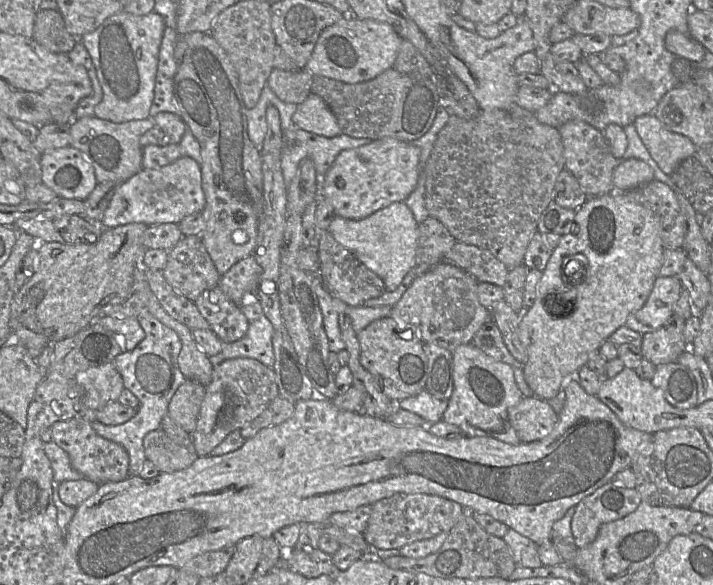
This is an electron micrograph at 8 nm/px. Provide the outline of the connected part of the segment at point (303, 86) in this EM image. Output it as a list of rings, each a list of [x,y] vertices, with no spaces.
[[[274,68],[268,77],[267,85],[285,103],[302,103],[311,94],[313,75],[305,68],[287,71]]]

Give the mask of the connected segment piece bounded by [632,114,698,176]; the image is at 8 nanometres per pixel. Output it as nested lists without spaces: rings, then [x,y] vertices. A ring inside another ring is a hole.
[[[653,114],[637,117],[632,123],[652,159],[667,176],[688,157],[695,156],[697,148],[686,136],[670,131]]]

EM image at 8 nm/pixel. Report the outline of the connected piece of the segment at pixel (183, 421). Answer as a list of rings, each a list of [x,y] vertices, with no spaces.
[[[186,379],[176,390],[168,405],[168,416],[189,434],[196,429],[205,386]]]

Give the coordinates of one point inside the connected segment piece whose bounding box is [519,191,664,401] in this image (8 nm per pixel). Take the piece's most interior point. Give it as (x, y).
(621, 240)

